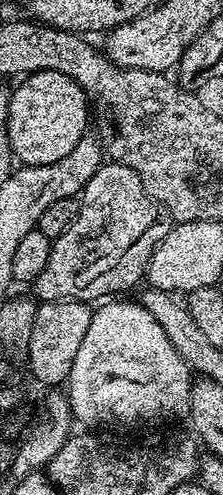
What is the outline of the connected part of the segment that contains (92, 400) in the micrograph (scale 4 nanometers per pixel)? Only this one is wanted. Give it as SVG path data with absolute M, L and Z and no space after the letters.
M129 298L110 299L100 305L101 309L98 307L94 311L91 326L87 326L83 346L79 346L79 354L75 354L67 381L72 419L93 430L101 430L104 424L141 424L144 420L169 420L172 416L185 418L189 414L189 365L175 350L175 346L171 346L163 326L155 322L152 314L141 303L133 301L132 304L125 299Z

